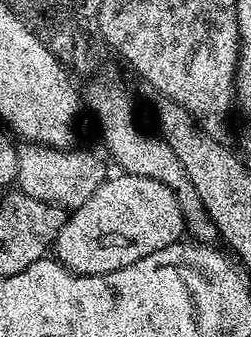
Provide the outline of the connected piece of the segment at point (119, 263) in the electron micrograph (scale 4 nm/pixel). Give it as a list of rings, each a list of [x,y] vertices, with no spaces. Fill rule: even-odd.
[[[130,172],[116,175],[106,178],[83,206],[72,209],[59,230],[51,252],[70,272],[80,276],[111,274],[139,262],[139,258],[147,258],[147,254],[155,254],[155,250],[163,250],[163,246],[178,243],[186,235],[183,210],[179,210],[179,202],[170,188],[163,186],[163,182],[155,182],[155,178],[139,178]]]

